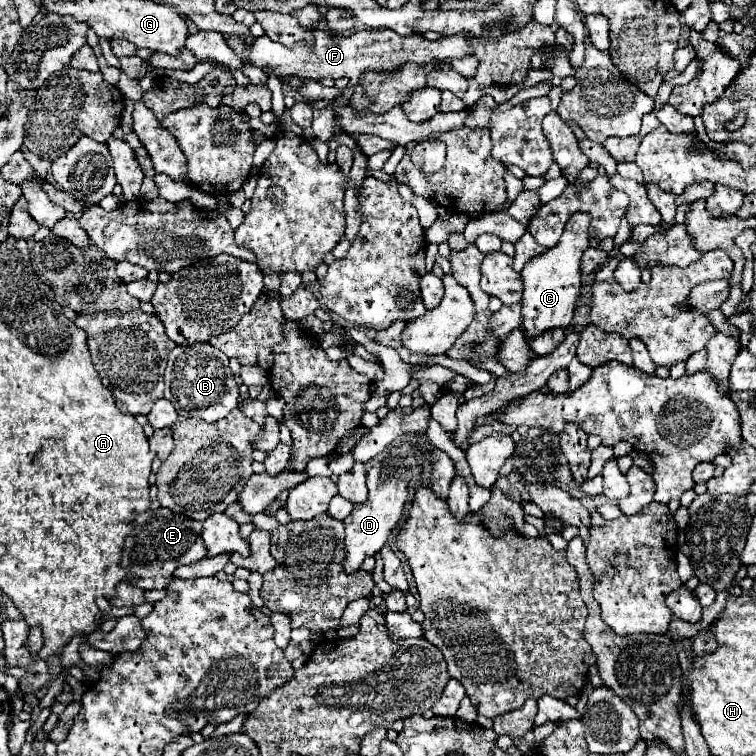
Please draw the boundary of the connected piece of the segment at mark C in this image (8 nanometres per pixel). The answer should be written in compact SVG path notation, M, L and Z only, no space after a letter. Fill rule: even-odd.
M572 215L564 227L564 233L556 247L548 249L546 253L530 259L522 269L524 281L524 295L522 295L522 329L526 337L540 335L546 329L566 327L574 315L574 307L578 301L580 285L582 285L582 271L580 271L580 257L590 245L588 227L590 215Z

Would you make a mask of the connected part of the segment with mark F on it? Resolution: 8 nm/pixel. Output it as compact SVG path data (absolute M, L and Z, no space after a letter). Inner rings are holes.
M316 29L312 33L310 43L296 41L290 49L282 43L272 41L268 35L254 37L252 41L248 41L242 35L222 33L222 37L242 63L250 63L250 65L270 71L268 87L272 89L272 113L278 119L284 113L284 95L282 95L280 77L286 77L286 75L300 75L300 77L310 77L310 79L348 77L353 90L364 71L392 71L394 67L400 67L402 63L408 63L408 61L414 61L418 65L428 65L432 59L448 59L448 57L456 59L456 57L464 57L470 53L470 45L464 41L466 35L462 33L452 35L452 37L442 37L438 41L426 41L420 35L400 37L392 29L362 29L362 31L354 31L352 35L334 35L330 31Z

